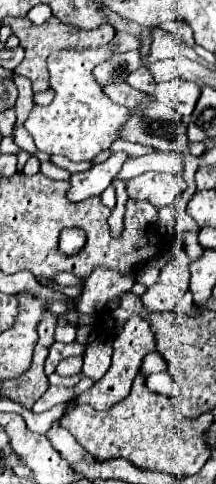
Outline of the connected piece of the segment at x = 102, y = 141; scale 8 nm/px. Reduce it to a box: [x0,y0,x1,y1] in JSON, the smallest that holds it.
[24,47,132,161]

